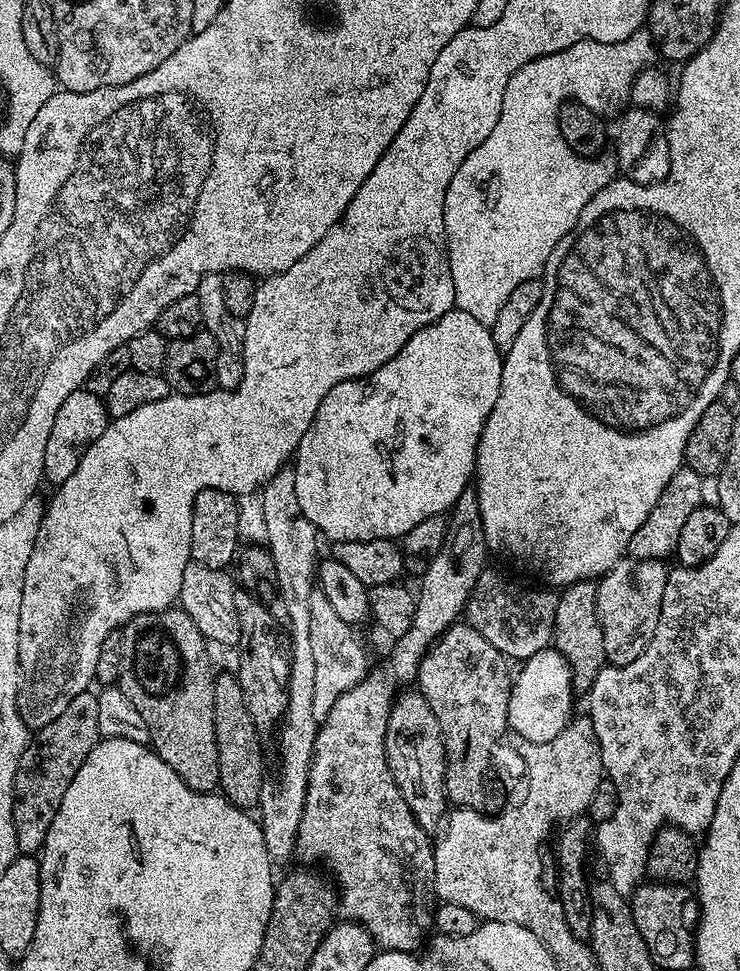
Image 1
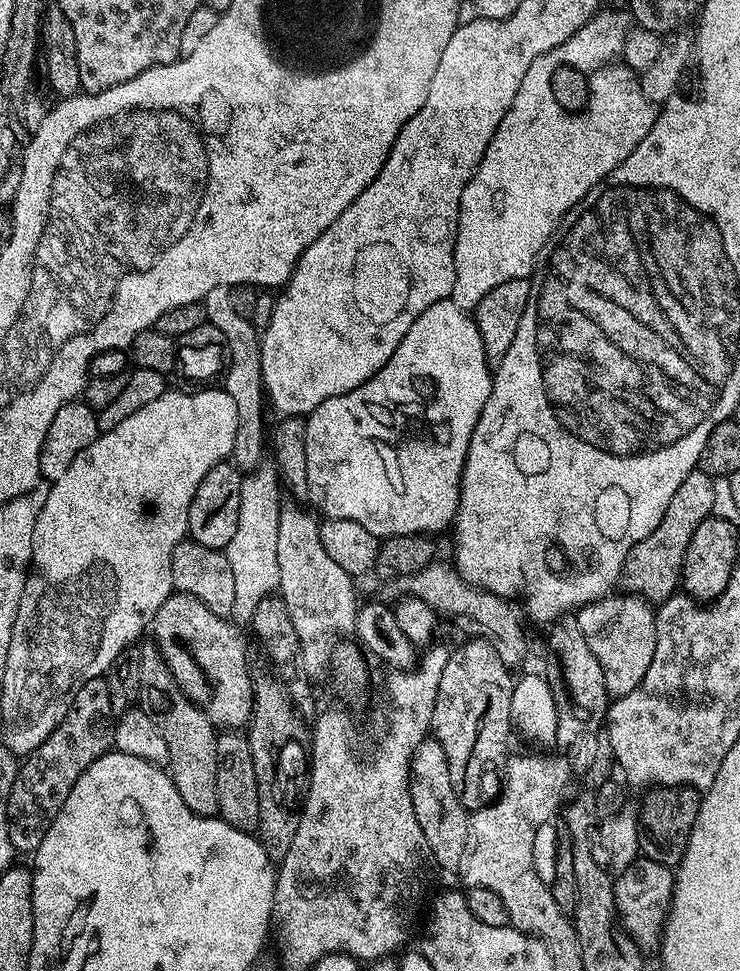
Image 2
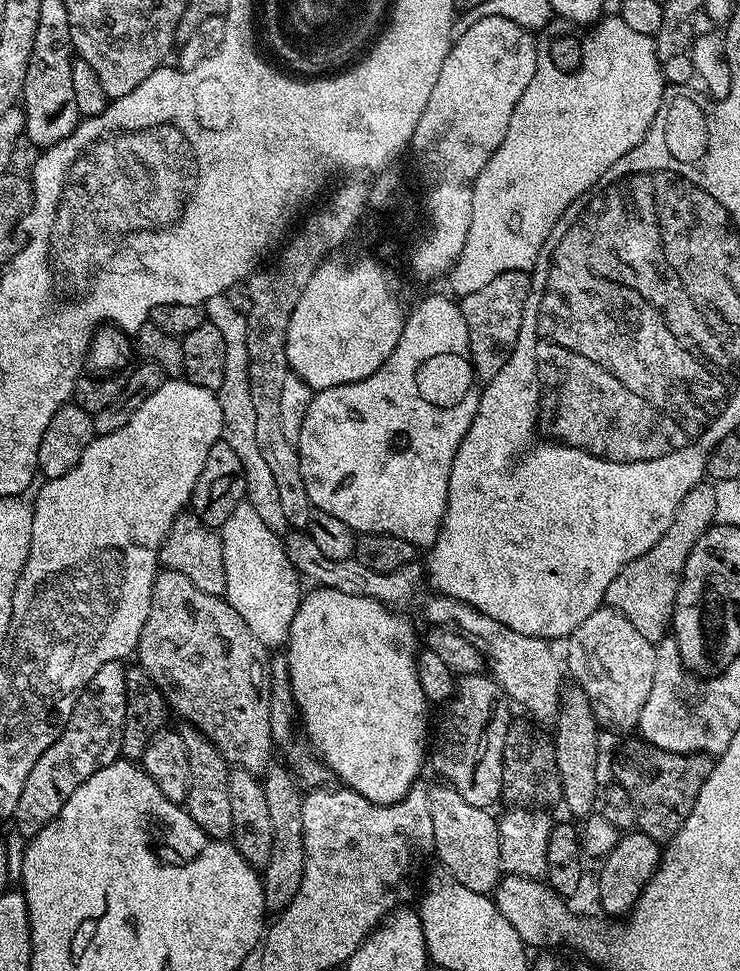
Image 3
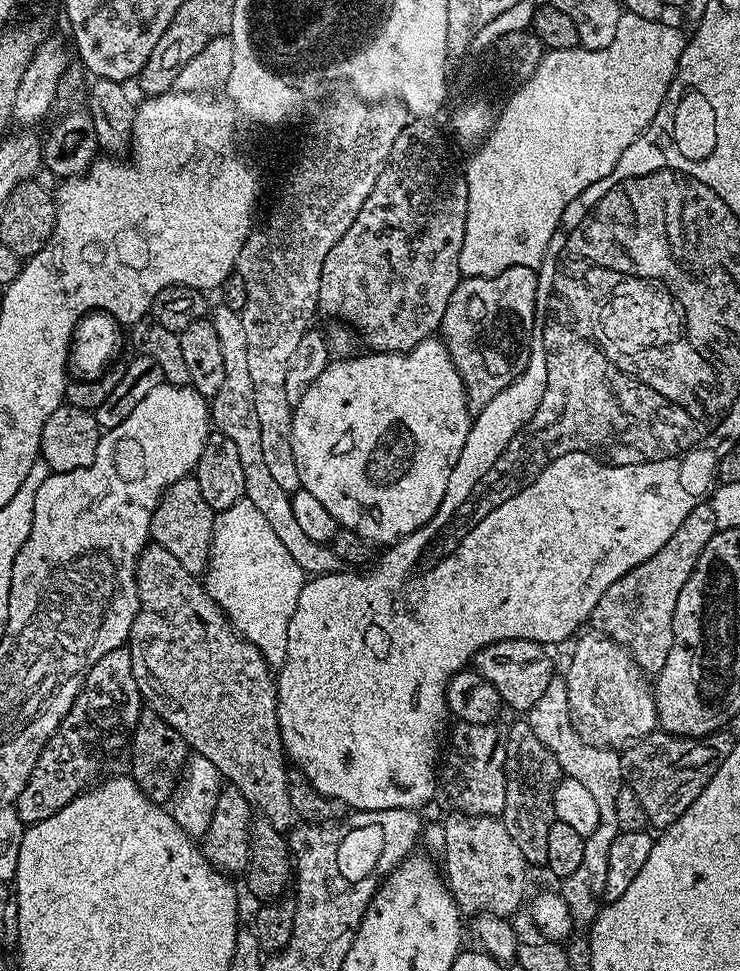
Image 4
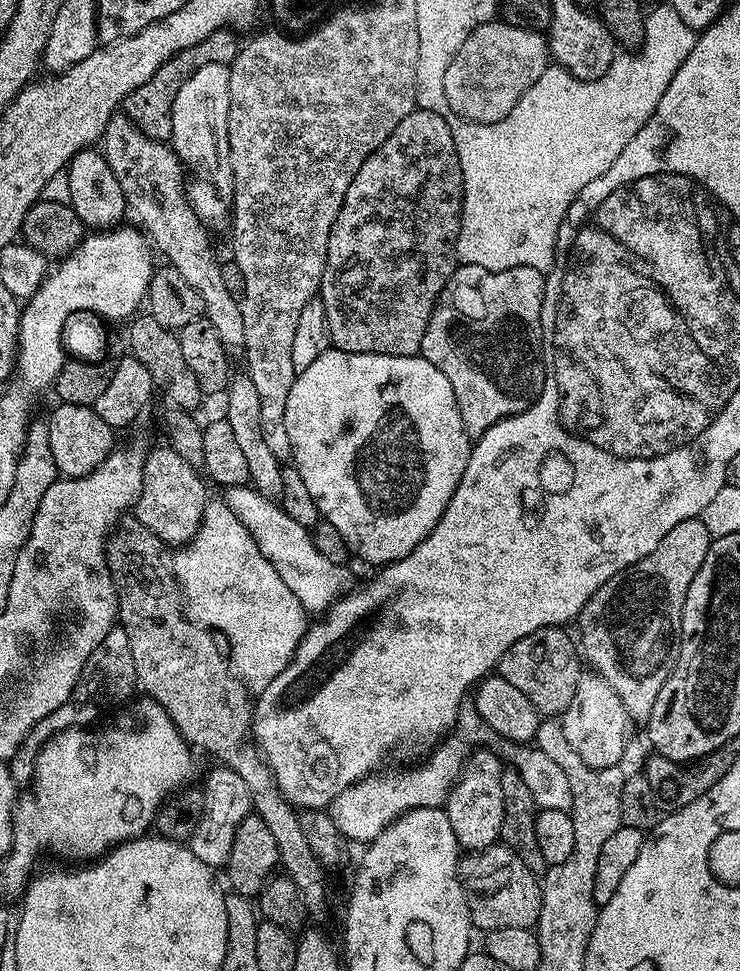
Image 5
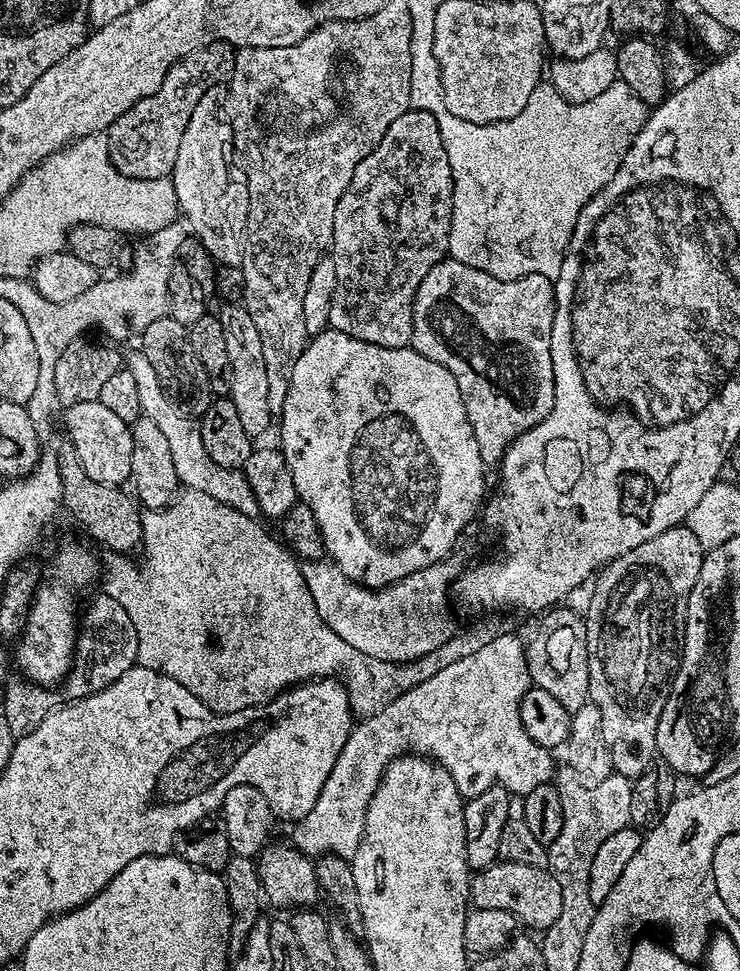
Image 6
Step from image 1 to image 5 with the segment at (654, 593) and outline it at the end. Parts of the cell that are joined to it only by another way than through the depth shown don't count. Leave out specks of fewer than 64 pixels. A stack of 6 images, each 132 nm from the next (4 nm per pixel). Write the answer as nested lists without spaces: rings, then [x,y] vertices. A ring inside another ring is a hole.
[[[591,670],[581,675],[578,690],[570,706],[562,714],[560,725],[566,734],[566,742],[574,746],[574,750],[588,766],[614,768],[621,763],[624,747],[628,744],[630,721],[626,706],[622,706],[622,698],[618,698],[614,686],[610,686],[606,678]]]

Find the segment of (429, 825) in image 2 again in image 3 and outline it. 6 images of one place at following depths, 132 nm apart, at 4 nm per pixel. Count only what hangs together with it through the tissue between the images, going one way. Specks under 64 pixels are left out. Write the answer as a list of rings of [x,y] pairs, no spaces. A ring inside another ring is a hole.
[[[451,786],[432,788],[428,794],[430,818],[434,821],[434,856],[462,886],[475,892],[491,893],[502,879],[500,863],[500,826],[497,817],[486,808],[470,806]]]

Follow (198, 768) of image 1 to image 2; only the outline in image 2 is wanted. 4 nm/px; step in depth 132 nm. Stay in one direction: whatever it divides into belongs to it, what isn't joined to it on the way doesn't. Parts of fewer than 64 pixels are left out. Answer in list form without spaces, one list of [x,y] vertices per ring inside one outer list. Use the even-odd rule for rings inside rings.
[[[141,643],[138,648],[140,665],[138,666],[138,706],[158,726],[166,742],[168,763],[166,771],[172,777],[182,802],[199,816],[215,816],[220,811],[218,806],[218,758],[216,757],[216,737],[218,729],[206,718],[206,714],[189,698],[172,677],[166,662],[160,657],[155,643]]]

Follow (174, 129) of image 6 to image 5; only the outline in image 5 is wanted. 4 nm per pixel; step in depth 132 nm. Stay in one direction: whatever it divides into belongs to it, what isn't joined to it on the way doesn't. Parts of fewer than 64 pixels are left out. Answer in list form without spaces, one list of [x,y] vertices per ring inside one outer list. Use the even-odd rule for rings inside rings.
[[[221,30],[210,34],[202,42],[182,50],[176,56],[171,56],[158,71],[138,90],[130,93],[122,105],[123,111],[150,138],[161,142],[168,142],[172,139],[172,103],[178,94],[178,90],[184,82],[189,80],[196,70],[207,64],[227,64],[231,65],[236,57],[238,43],[236,44],[237,33],[232,30]]]

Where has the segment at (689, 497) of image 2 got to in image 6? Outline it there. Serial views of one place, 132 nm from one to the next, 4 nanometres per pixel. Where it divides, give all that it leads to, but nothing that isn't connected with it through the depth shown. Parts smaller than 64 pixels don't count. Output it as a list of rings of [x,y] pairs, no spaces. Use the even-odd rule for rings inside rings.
[[[687,526],[662,530],[662,534],[650,538],[650,542],[642,542],[642,546],[634,546],[634,550],[612,561],[592,584],[590,610],[584,616],[586,642],[592,646],[600,640],[600,649],[597,652],[595,649],[592,660],[590,700],[602,710],[602,738],[606,738],[612,771],[617,776],[638,777],[657,759],[658,722],[664,716],[668,693],[680,669],[688,599],[694,582],[698,582],[704,553],[705,548]]]

